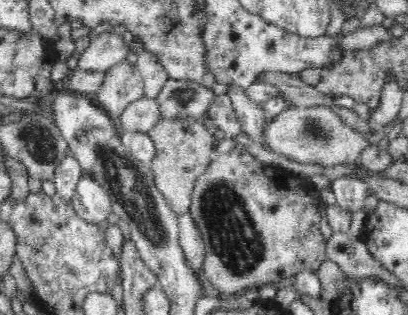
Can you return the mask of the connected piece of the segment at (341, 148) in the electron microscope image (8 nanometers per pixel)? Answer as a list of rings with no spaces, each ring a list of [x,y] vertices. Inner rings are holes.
[[[292,105],[269,122],[265,130],[266,138],[274,152],[300,164],[332,167],[354,165],[359,162],[362,151],[372,145],[368,133],[345,125],[345,122],[327,107],[299,108]]]

